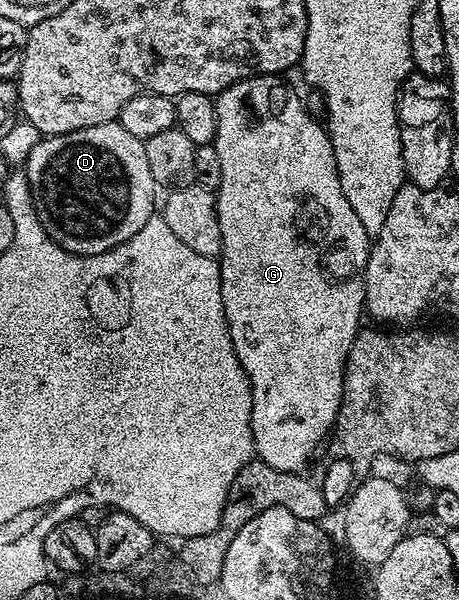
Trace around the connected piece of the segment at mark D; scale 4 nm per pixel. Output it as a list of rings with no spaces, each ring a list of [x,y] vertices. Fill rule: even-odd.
[[[119,121],[104,123],[103,125],[91,125],[90,127],[84,127],[78,131],[63,133],[62,135],[46,135],[38,138],[38,140],[38,143],[30,149],[29,156],[25,159],[25,175],[29,178],[29,191],[33,194],[32,210],[39,217],[43,229],[47,229],[49,236],[60,247],[76,255],[102,255],[127,241],[131,241],[131,237],[135,237],[135,233],[139,233],[139,229],[150,226],[152,219],[149,218],[155,215],[155,208],[159,203],[159,195],[157,199],[159,188],[151,177],[151,168],[147,166],[147,153],[145,152],[144,142],[131,137],[131,133],[127,133],[127,129],[123,129],[123,125]]]

